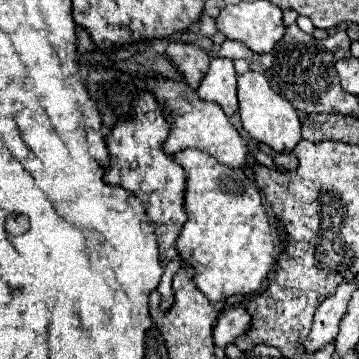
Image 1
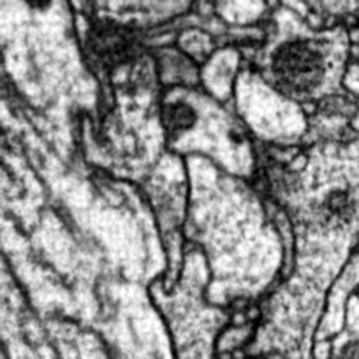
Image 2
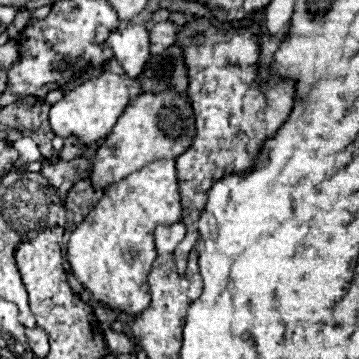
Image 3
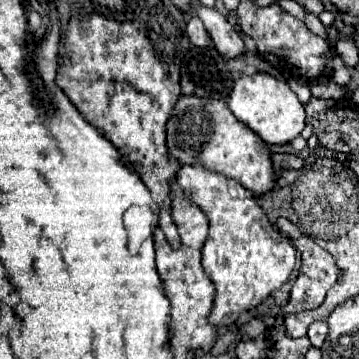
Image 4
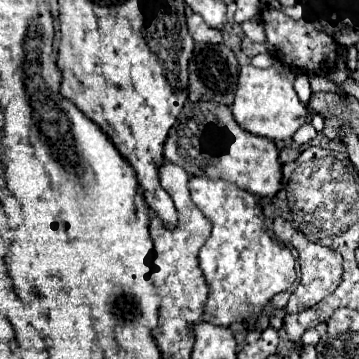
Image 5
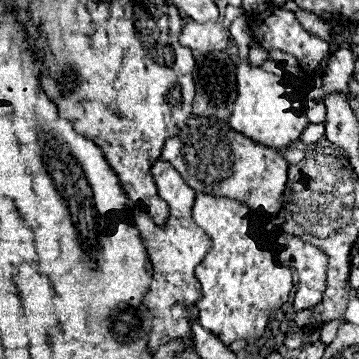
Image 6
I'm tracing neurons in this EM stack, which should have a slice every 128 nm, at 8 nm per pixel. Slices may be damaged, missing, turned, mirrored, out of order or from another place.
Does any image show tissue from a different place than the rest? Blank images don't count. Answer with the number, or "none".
none

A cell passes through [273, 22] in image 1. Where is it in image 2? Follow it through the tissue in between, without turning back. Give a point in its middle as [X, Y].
[243, 5]

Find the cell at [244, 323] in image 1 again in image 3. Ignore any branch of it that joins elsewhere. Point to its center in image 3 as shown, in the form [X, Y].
[117, 342]

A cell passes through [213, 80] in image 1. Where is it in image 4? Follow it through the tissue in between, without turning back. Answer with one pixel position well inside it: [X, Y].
[226, 40]

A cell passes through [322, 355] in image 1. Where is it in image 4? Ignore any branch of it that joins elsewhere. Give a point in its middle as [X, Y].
[317, 331]

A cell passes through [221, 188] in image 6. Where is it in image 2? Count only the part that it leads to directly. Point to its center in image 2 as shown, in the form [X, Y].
[196, 124]

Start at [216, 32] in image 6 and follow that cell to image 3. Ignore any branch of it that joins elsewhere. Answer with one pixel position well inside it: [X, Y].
[163, 35]

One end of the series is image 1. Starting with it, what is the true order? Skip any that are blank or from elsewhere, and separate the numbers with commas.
1, 2, 3, 4, 5, 6

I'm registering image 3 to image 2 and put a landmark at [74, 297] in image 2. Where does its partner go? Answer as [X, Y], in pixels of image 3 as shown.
[284, 297]

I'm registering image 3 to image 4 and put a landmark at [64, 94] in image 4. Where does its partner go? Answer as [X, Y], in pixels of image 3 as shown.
[294, 94]

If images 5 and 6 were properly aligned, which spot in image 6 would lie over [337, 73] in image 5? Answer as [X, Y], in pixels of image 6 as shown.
[334, 81]

